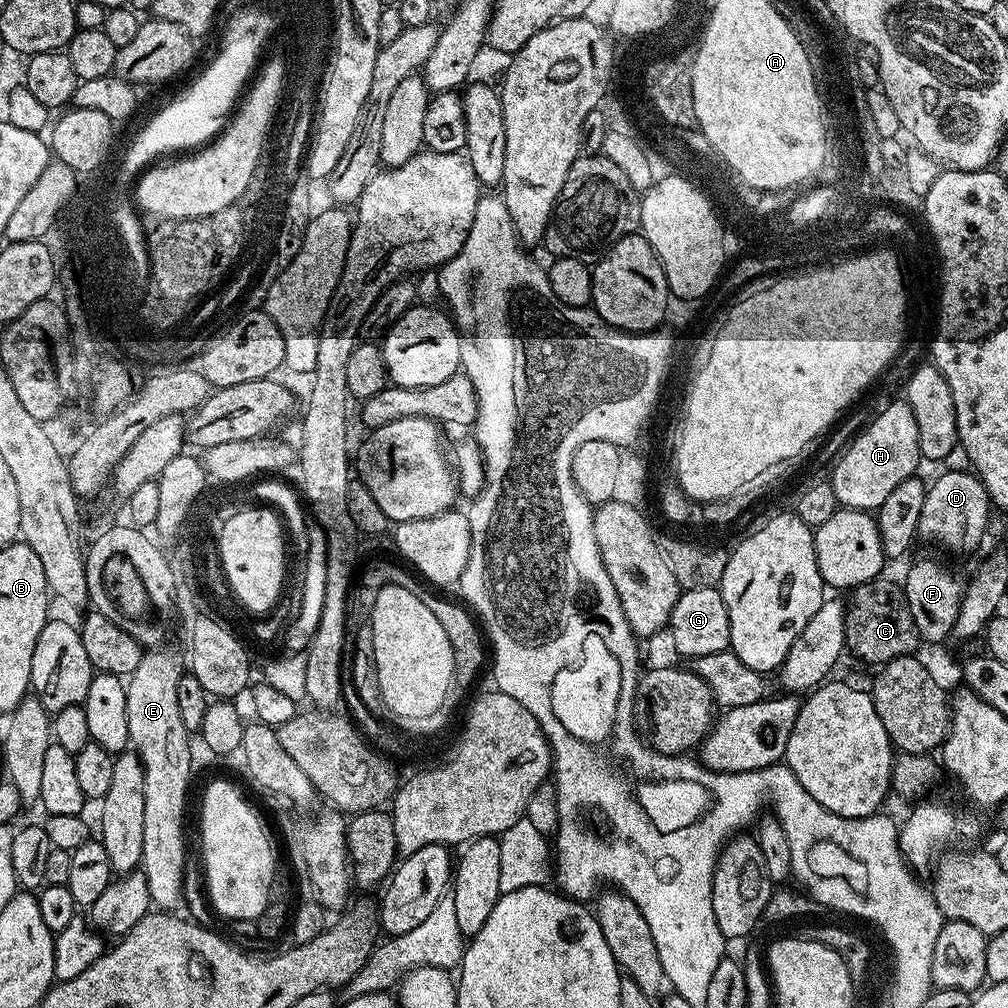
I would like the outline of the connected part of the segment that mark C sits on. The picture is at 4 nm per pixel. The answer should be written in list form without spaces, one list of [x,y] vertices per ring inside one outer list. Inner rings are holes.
[[[877,578],[851,589],[849,596],[852,597],[847,597],[844,613],[847,651],[875,666],[886,665],[894,658],[913,655],[917,651],[915,648],[922,644],[903,587],[884,579]]]

